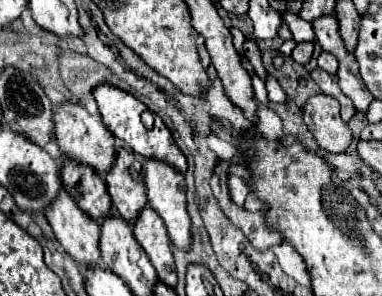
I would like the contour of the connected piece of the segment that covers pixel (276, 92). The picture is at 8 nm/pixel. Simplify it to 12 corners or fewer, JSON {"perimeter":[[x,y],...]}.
{"perimeter":[[268,75],[266,89],[272,103],[288,103],[282,87]]}

